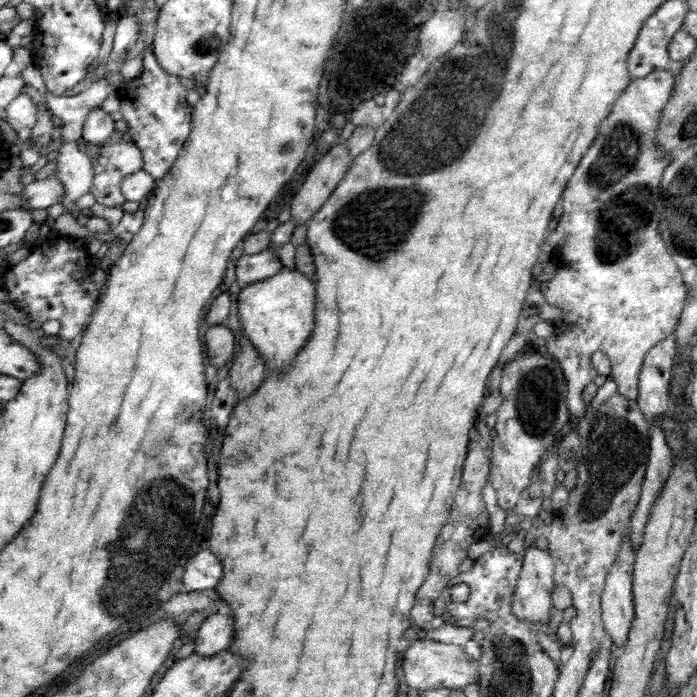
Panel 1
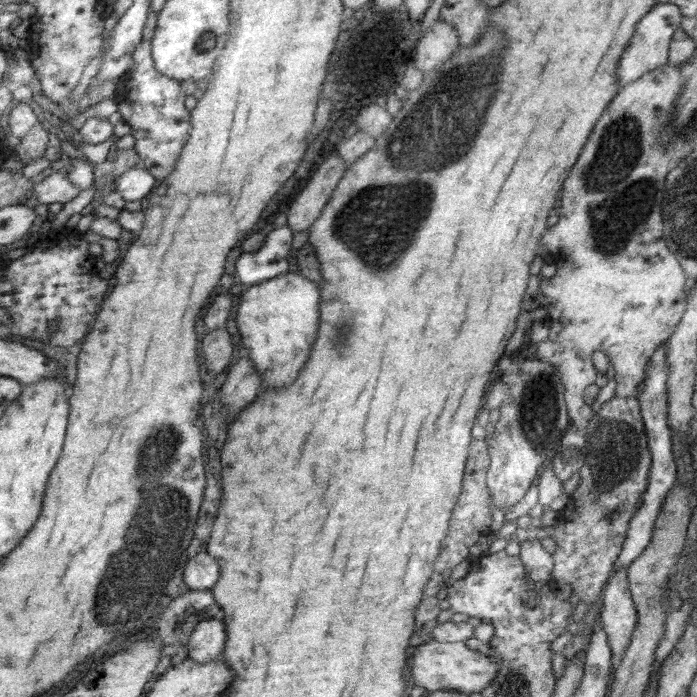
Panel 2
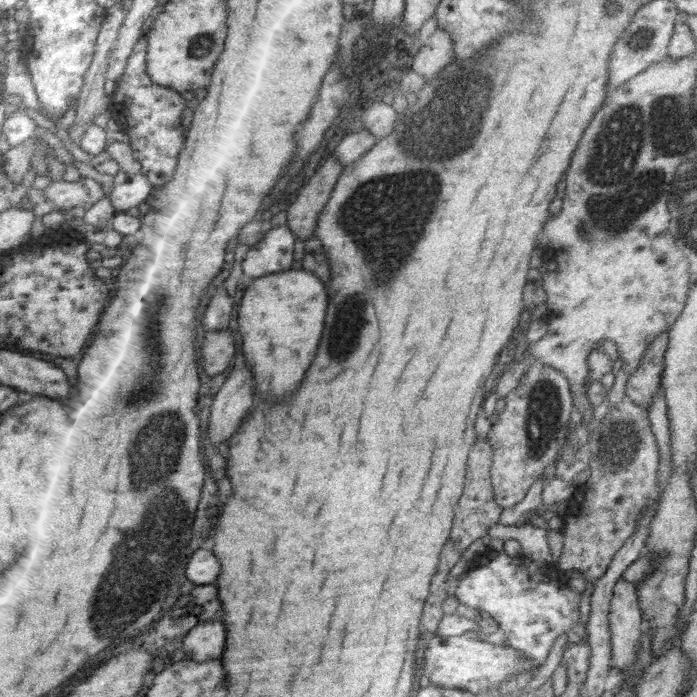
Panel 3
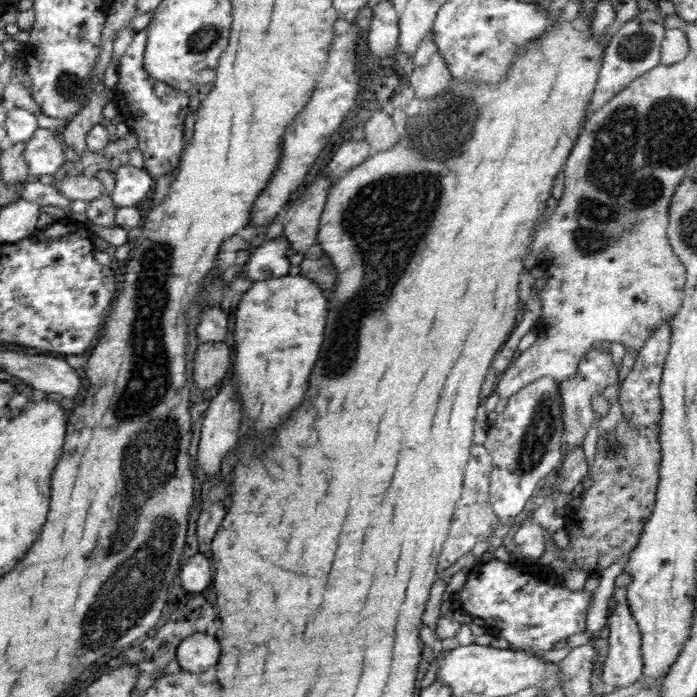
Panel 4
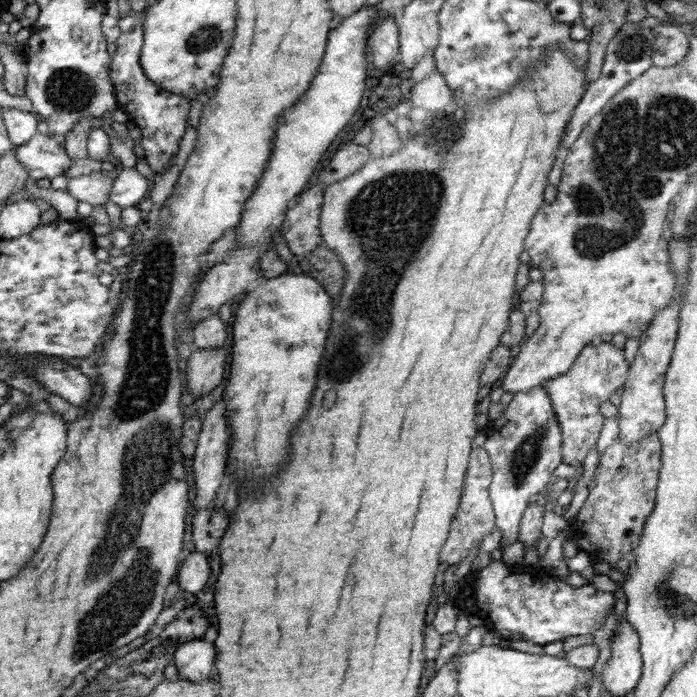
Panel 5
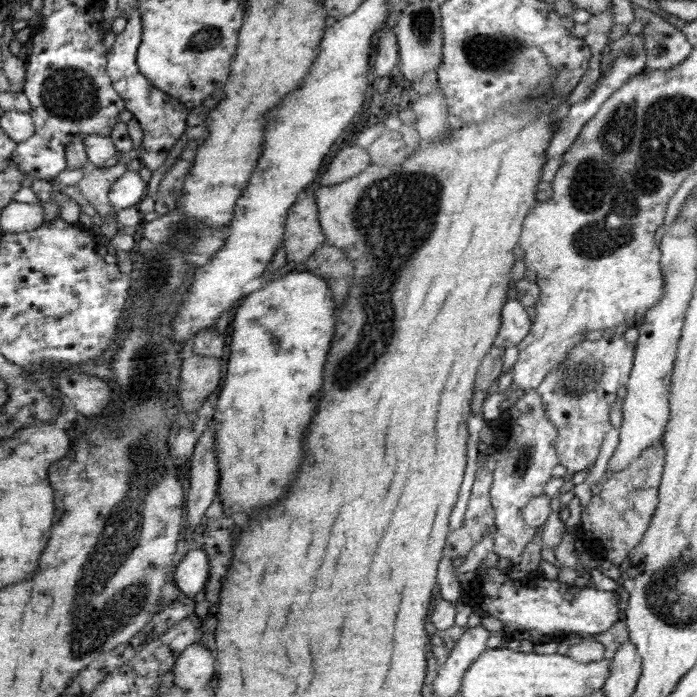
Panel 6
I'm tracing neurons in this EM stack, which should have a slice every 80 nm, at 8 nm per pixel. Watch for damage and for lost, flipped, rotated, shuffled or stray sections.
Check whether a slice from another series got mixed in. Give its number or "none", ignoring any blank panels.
none

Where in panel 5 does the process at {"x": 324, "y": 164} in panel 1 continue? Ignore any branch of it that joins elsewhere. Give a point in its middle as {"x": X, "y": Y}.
{"x": 303, "y": 232}

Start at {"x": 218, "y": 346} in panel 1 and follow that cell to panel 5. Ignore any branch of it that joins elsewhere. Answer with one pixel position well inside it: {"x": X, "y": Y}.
{"x": 206, "y": 368}

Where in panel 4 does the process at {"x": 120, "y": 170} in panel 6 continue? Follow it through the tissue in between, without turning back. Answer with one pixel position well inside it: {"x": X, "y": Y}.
{"x": 75, "y": 187}

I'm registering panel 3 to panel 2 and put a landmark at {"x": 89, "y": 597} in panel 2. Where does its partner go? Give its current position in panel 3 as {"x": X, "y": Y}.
{"x": 92, "y": 591}

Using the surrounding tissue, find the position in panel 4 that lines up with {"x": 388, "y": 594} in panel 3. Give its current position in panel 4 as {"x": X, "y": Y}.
{"x": 385, "y": 600}

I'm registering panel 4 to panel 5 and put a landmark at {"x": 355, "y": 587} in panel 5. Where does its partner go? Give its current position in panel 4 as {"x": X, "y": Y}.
{"x": 355, "y": 587}

